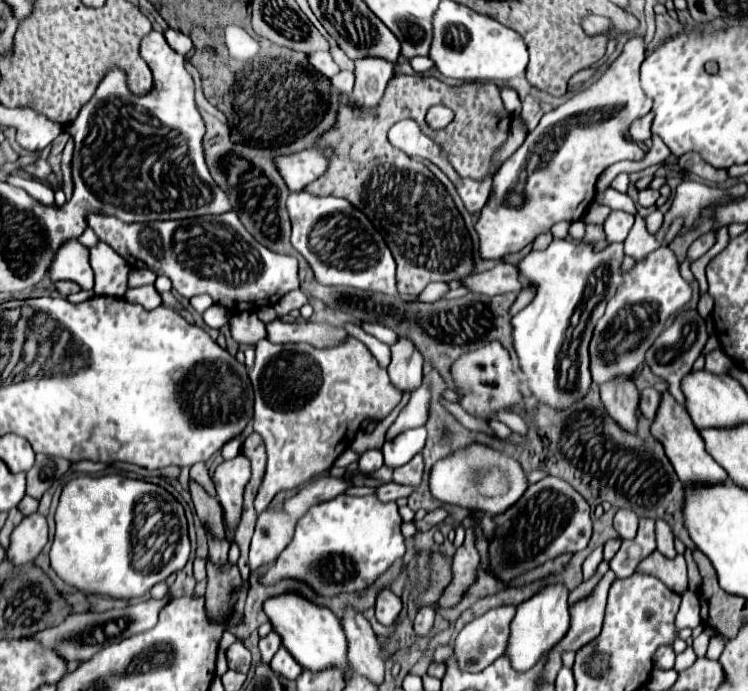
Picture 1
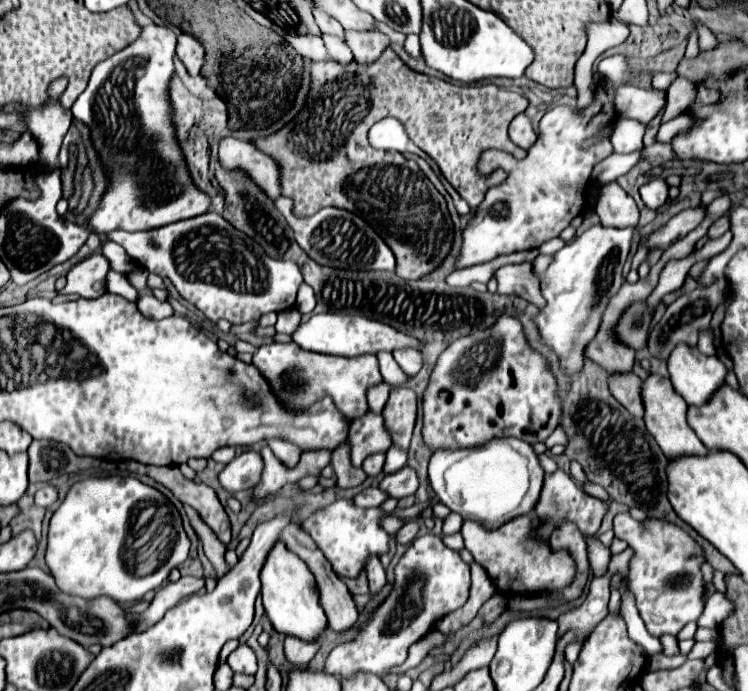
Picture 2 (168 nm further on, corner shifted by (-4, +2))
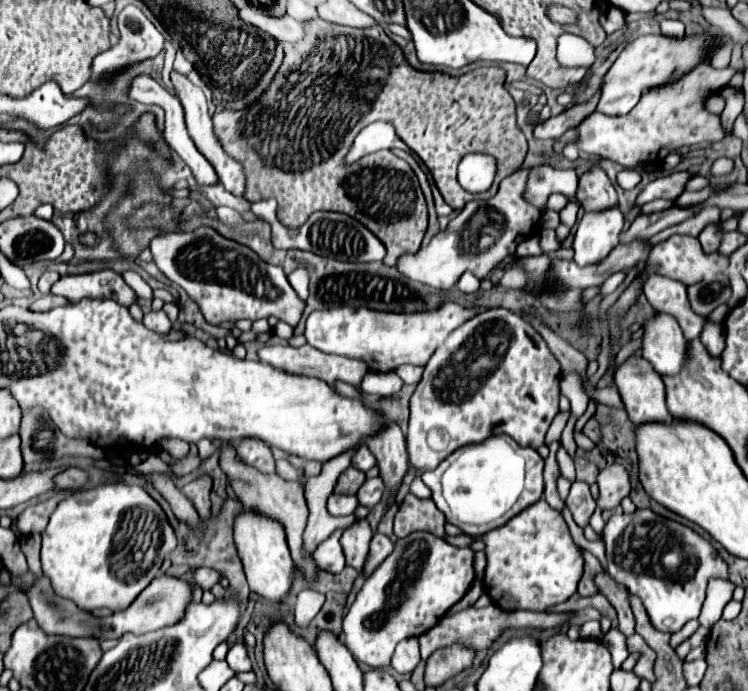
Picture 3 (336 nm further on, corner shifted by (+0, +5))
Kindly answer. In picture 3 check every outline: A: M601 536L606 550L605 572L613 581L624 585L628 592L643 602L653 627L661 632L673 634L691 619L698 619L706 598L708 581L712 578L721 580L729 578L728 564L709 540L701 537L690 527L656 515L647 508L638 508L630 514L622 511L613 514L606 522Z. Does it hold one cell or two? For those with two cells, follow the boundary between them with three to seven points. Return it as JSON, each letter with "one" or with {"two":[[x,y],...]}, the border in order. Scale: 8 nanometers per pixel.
{"A":"one"}

